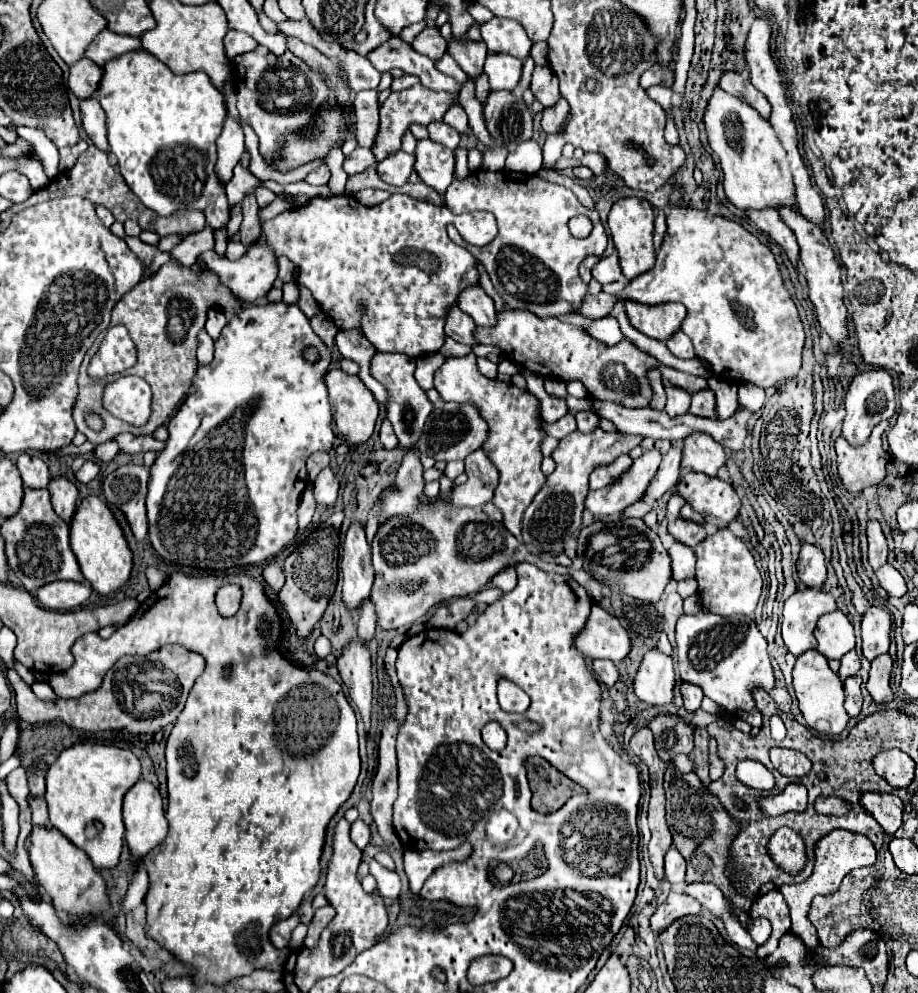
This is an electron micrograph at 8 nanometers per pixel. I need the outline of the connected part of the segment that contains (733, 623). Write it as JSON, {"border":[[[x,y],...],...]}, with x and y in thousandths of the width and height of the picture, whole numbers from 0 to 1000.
{"border":[[[769,614],[754,620],[745,618],[736,628],[736,649],[743,685],[760,689],[771,703],[813,725],[817,731],[830,729],[830,717],[821,707],[821,693],[839,697],[843,691],[843,679],[834,655],[834,642],[828,638],[819,622],[802,620],[797,624],[789,624],[789,620],[780,620]]]}

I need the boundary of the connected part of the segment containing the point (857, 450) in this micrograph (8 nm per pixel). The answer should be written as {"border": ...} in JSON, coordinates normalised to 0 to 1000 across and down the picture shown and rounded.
{"border":[[[967,425],[956,427],[941,449],[926,449],[917,439],[911,443],[913,479],[924,495],[939,495],[965,481],[965,455],[961,451],[961,437],[965,429]]]}

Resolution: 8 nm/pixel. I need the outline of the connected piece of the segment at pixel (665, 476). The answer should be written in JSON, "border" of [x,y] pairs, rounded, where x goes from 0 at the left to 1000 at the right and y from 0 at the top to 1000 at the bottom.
{"border":[[[734,445],[728,457],[723,459],[712,483],[708,485],[708,491],[704,491],[702,504],[717,504],[728,493],[734,491],[734,487],[741,483],[741,461],[743,461],[743,447]]]}

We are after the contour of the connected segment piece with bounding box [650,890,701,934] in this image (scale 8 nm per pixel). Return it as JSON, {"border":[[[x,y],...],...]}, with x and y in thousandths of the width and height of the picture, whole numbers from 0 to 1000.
{"border":[[[732,896],[728,900],[728,906],[712,918],[708,924],[710,937],[717,941],[719,937],[728,935],[736,924],[747,922],[747,920],[760,920],[764,917],[764,910],[753,902],[747,902],[745,898]]]}

